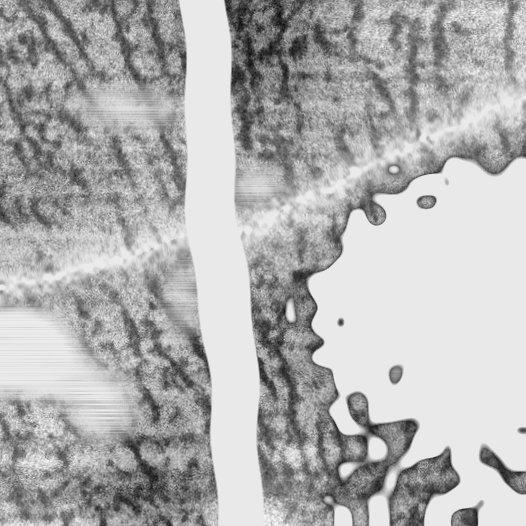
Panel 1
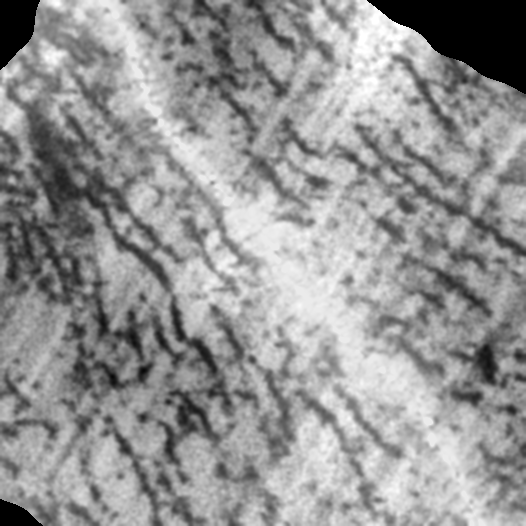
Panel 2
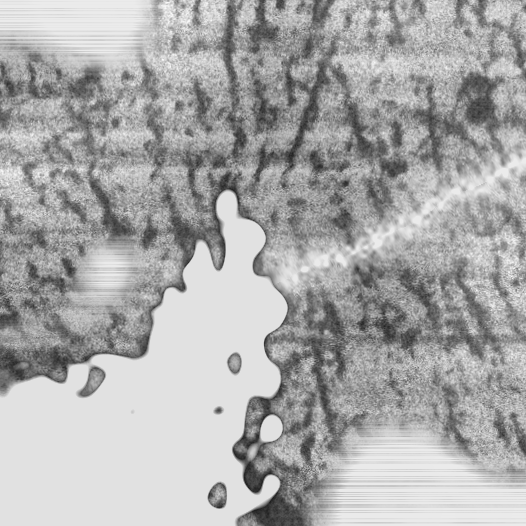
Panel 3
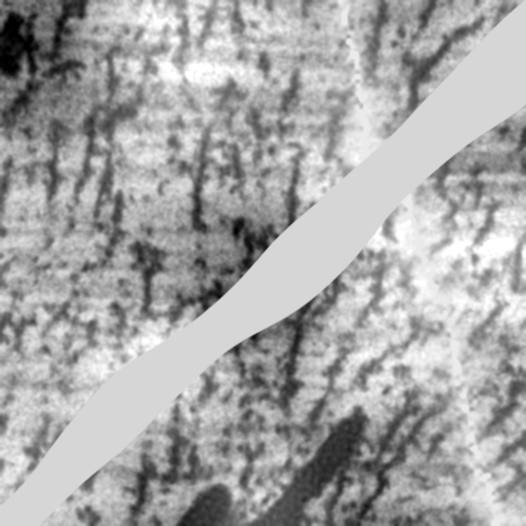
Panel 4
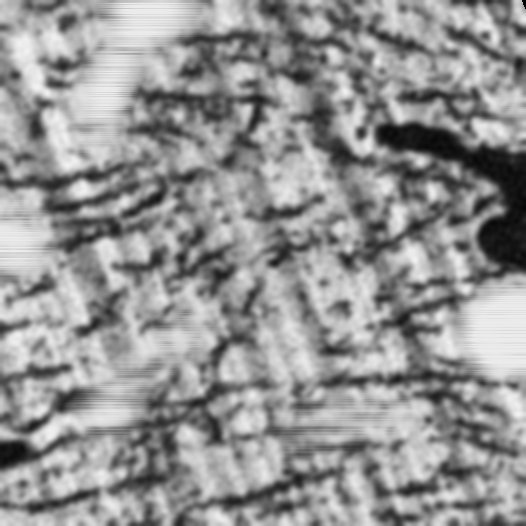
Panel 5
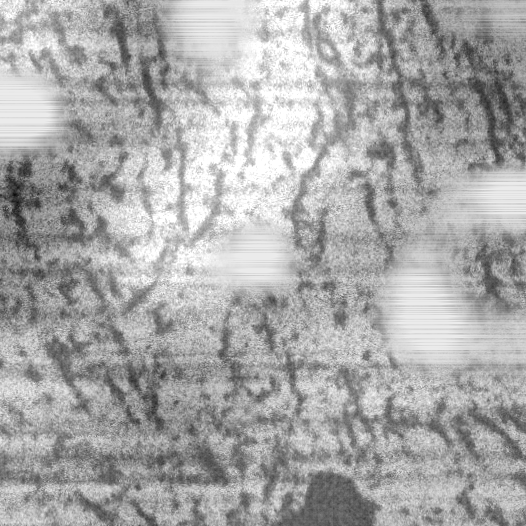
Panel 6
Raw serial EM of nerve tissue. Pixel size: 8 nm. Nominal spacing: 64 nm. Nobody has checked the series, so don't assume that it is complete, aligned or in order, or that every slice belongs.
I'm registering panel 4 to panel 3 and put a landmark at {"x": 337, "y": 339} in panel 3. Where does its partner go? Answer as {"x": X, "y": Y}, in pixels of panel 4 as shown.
{"x": 179, "y": 317}

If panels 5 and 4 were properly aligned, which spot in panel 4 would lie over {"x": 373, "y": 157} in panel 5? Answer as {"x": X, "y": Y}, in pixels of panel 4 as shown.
{"x": 333, "y": 412}

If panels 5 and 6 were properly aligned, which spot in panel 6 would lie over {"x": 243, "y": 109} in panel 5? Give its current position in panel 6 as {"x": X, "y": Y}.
{"x": 113, "y": 304}

